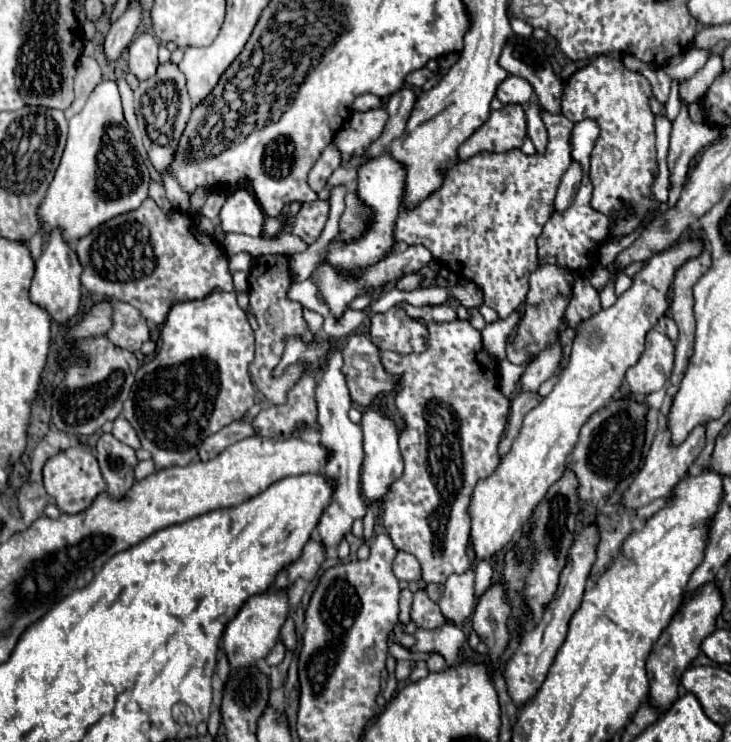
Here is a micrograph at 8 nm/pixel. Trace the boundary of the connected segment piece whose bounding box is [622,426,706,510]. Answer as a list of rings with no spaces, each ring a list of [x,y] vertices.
[[[704,426],[702,428],[694,428],[694,432],[678,448],[670,448],[670,436],[666,436],[666,428],[662,432],[658,432],[658,436],[654,438],[654,442],[650,446],[650,452],[648,452],[648,456],[644,460],[642,470],[636,474],[634,482],[622,494],[622,506],[626,510],[638,510],[638,508],[648,506],[650,502],[670,494],[670,488],[674,488],[674,484],[678,484],[678,480],[682,480],[682,476],[686,476],[688,468],[692,466],[692,462],[702,452],[704,442],[706,442]]]

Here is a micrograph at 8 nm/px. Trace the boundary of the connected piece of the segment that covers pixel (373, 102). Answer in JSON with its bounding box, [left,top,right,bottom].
[352,94,384,112]

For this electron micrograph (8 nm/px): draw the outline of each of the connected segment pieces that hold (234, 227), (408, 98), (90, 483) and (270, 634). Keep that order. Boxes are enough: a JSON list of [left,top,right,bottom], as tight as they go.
[[220,188,264,236],[366,88,416,158],[44,446,106,514],[222,590,290,668]]

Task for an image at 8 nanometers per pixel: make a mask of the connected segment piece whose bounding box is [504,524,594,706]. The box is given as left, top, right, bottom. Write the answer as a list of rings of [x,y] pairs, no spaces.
[[[580,524],[574,548],[570,548],[570,560],[568,560],[566,568],[562,570],[560,586],[558,586],[554,600],[546,606],[542,620],[522,636],[516,654],[506,664],[506,670],[504,670],[506,684],[508,684],[510,696],[516,704],[520,704],[520,706],[526,704],[526,700],[530,700],[534,696],[534,692],[538,692],[538,688],[542,686],[542,680],[546,678],[546,672],[548,672],[550,664],[554,662],[558,648],[562,646],[562,640],[566,638],[566,624],[570,622],[570,616],[578,610],[578,604],[582,602],[584,584],[586,584],[592,564],[594,564],[594,536],[590,536],[590,532],[582,532],[582,524]]]

